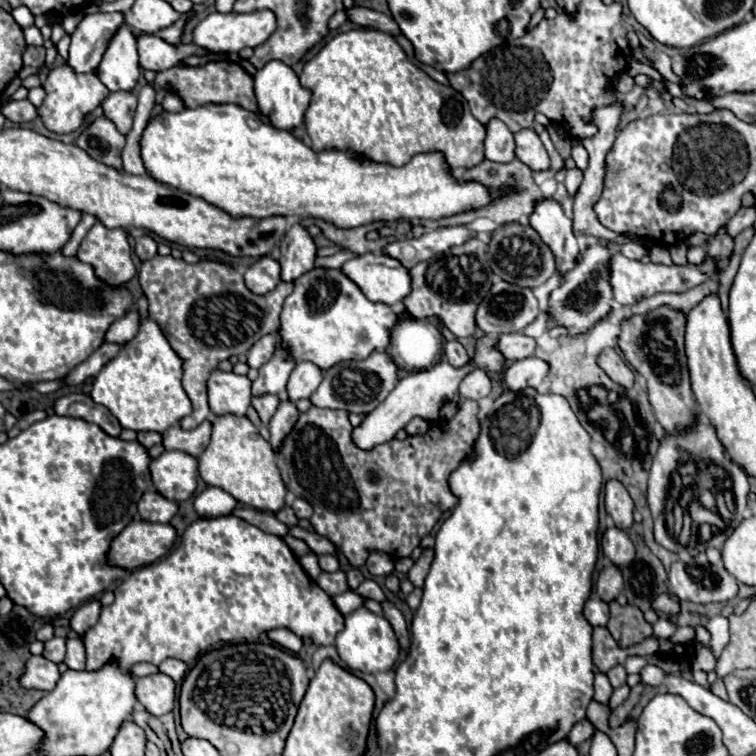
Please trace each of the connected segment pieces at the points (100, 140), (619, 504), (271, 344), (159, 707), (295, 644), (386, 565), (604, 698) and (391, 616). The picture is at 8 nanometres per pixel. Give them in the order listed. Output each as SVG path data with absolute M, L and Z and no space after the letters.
M96 117L80 135L76 141L88 155L92 155L96 161L104 165L112 165L118 171L122 169L120 151L126 143L126 137L116 129L116 125L106 117Z
M610 479L604 487L604 503L606 503L606 511L608 515L614 519L614 525L620 529L630 529L632 525L632 511L634 511L634 503L626 491L626 487L616 481Z
M270 333L270 335L264 335L262 339L258 339L252 349L248 351L248 367L260 367L264 365L268 359L272 359L272 355L276 353L276 343L278 341L278 335L276 333Z
M148 675L136 679L136 699L146 707L152 715L164 715L172 711L174 699L176 699L176 683L164 675Z
M282 627L268 631L268 637L270 637L274 643L278 643L280 647L284 647L284 649L288 649L288 651L292 651L292 653L298 653L300 647L302 647L302 639L300 639L296 633L292 633L292 631L288 631L288 629L282 629Z
M372 551L368 561L366 561L366 567L372 575L390 575L394 571L394 561L390 555L386 553L380 553L380 551Z
M598 673L594 681L594 701L608 703L610 695L612 695L612 685L608 683L608 677L604 673Z
M384 599L380 605L382 605L382 613L384 613L384 617L388 619L388 623L390 623L392 629L394 629L394 633L398 635L400 645L402 645L404 649L408 649L410 635L408 635L408 627L406 627L406 621L404 621L402 613L396 609L396 605L394 605L390 599Z

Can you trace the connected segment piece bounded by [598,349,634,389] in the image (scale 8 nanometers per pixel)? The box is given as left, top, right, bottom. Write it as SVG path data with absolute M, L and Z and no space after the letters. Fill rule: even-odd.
M604 349L600 355L598 355L598 365L606 371L606 375L620 383L622 387L630 389L634 385L634 373L630 369L630 365L614 351L614 349Z

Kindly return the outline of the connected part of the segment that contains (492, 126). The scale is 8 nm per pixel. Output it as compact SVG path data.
M492 119L486 125L486 141L484 141L486 157L496 163L510 163L516 157L514 147L516 145L512 131L500 119Z

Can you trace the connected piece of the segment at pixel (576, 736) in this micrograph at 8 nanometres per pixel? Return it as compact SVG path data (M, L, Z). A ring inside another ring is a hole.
M584 719L584 721L576 723L576 727L570 731L568 741L574 743L574 745L578 745L578 743L582 743L586 739L592 739L592 735L594 735L594 725L588 719Z

